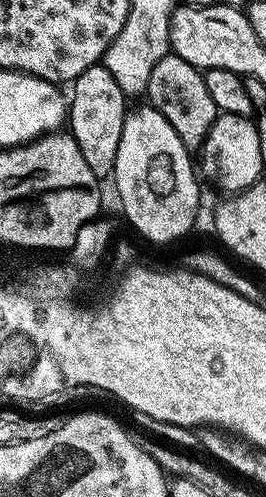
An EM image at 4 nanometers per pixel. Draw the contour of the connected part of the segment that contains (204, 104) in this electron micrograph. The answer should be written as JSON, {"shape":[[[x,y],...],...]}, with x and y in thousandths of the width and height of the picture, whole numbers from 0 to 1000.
{"shape":[[[650,107],[605,115],[605,123],[575,131],[545,199],[590,219],[590,227],[605,227],[605,235],[620,235],[620,243],[635,243],[635,252],[650,252],[650,260],[665,260],[665,276],[680,276],[711,300],[763,294],[767,276],[827,229],[816,211],[801,211],[801,195],[786,195],[786,179],[771,179],[763,143]]]}

